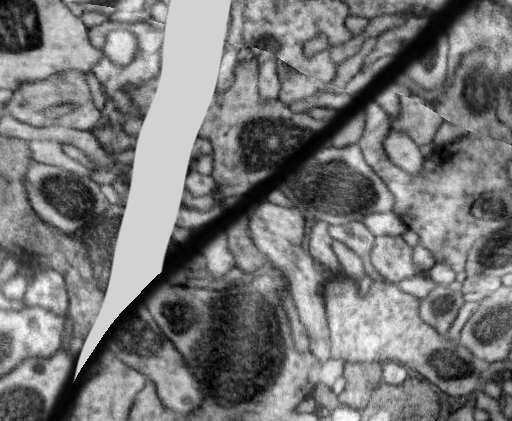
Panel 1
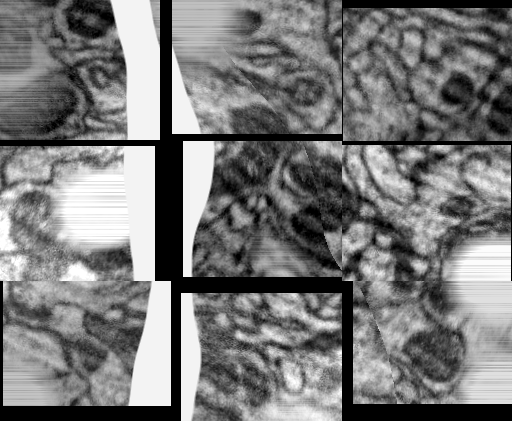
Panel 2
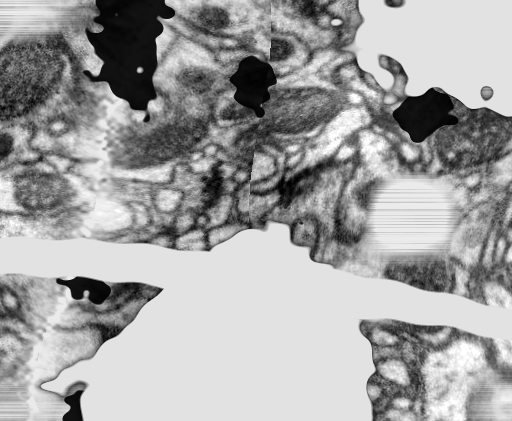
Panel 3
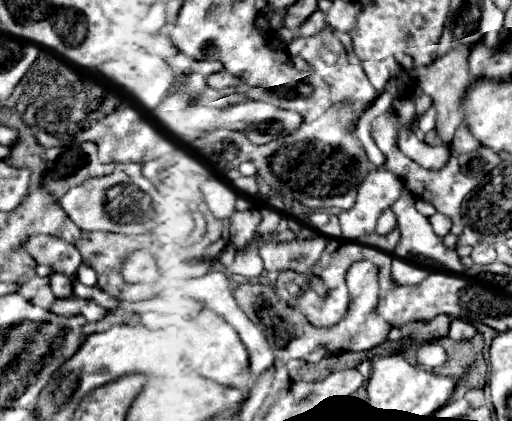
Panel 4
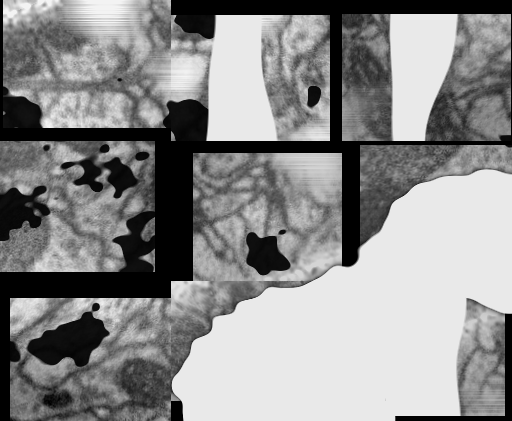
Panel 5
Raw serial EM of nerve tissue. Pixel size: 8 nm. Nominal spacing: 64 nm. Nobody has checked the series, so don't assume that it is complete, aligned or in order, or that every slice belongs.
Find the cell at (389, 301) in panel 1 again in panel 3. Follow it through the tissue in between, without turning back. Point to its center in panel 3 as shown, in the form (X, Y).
(428, 277)

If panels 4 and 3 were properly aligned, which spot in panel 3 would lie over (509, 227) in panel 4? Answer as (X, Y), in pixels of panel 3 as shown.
(473, 162)

